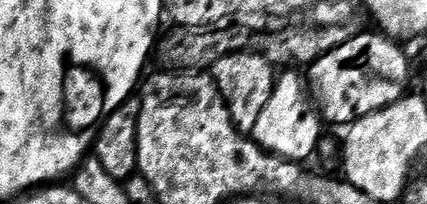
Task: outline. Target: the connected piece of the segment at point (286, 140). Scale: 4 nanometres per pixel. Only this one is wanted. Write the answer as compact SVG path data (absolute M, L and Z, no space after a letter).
M284 70L279 73L276 85L272 87L270 102L266 102L258 122L254 122L254 130L250 136L260 148L273 156L281 156L282 159L293 162L308 162L308 159L316 156L316 147L321 142L322 120L310 99L310 89L305 77L296 72L299 71Z

